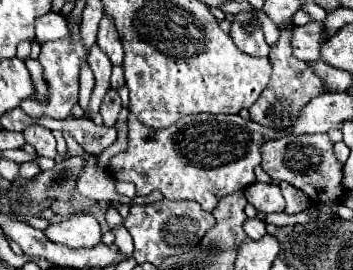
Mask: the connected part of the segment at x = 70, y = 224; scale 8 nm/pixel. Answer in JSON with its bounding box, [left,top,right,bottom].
[45,214,101,248]

